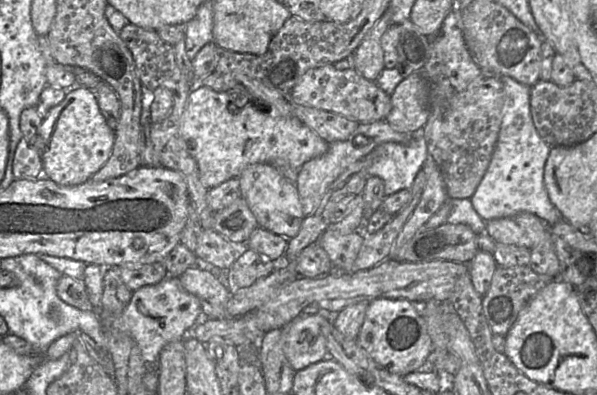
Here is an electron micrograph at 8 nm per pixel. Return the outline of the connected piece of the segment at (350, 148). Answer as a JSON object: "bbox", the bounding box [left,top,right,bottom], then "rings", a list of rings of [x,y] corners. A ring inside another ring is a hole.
{"bbox":[295,120,412,216],"rings":[[[385,120],[359,123],[355,131],[342,141],[329,143],[327,151],[316,158],[305,162],[299,169],[295,186],[297,188],[304,216],[308,216],[317,208],[330,184],[352,163],[370,153],[376,146],[384,142],[407,144],[412,133],[394,130]]]}

